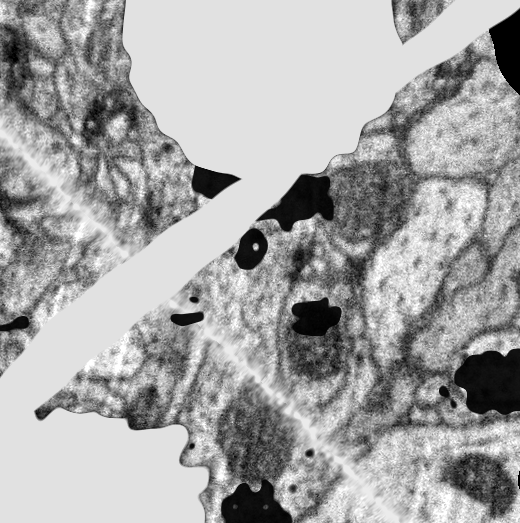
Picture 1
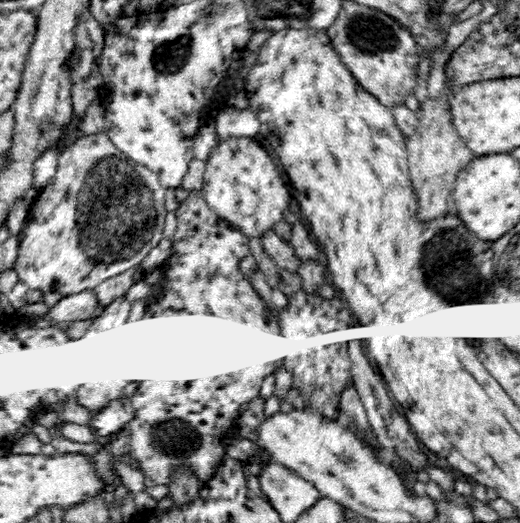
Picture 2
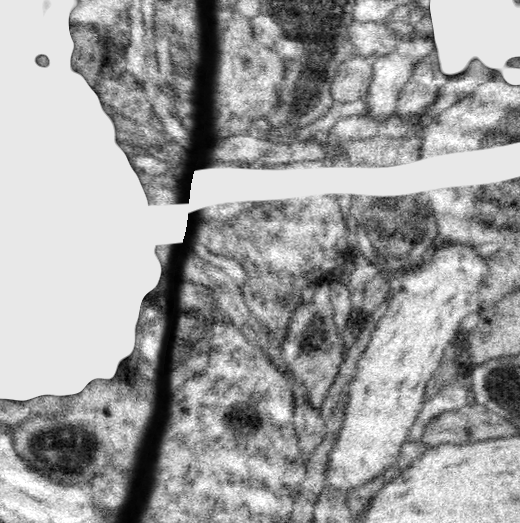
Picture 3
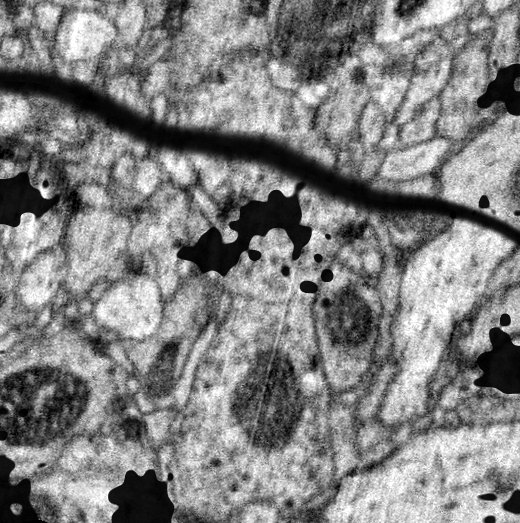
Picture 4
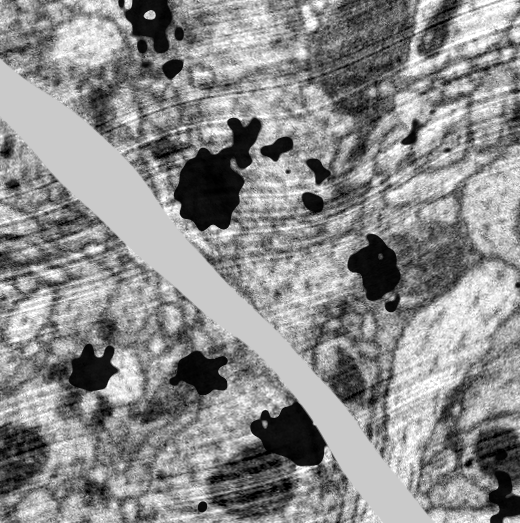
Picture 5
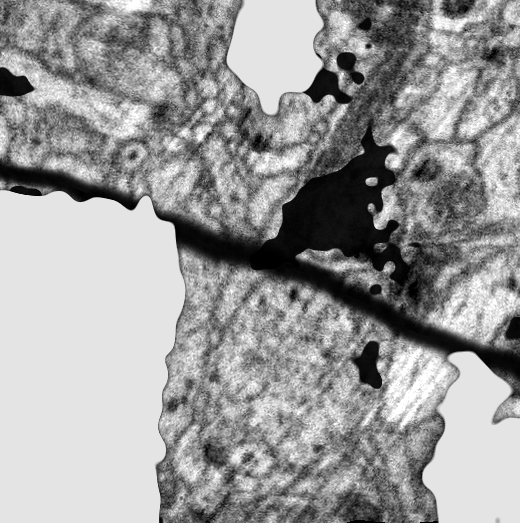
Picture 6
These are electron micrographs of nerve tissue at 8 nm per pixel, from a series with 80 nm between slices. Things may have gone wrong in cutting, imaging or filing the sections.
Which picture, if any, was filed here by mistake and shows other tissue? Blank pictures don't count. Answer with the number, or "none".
2

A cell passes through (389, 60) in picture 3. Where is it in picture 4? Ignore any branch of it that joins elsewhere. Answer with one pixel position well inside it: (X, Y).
(424, 86)

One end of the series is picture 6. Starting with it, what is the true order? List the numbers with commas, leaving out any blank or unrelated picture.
6, 3, 5, 4, 1

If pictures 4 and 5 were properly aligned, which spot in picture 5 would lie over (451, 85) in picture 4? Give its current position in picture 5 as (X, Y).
(476, 113)

